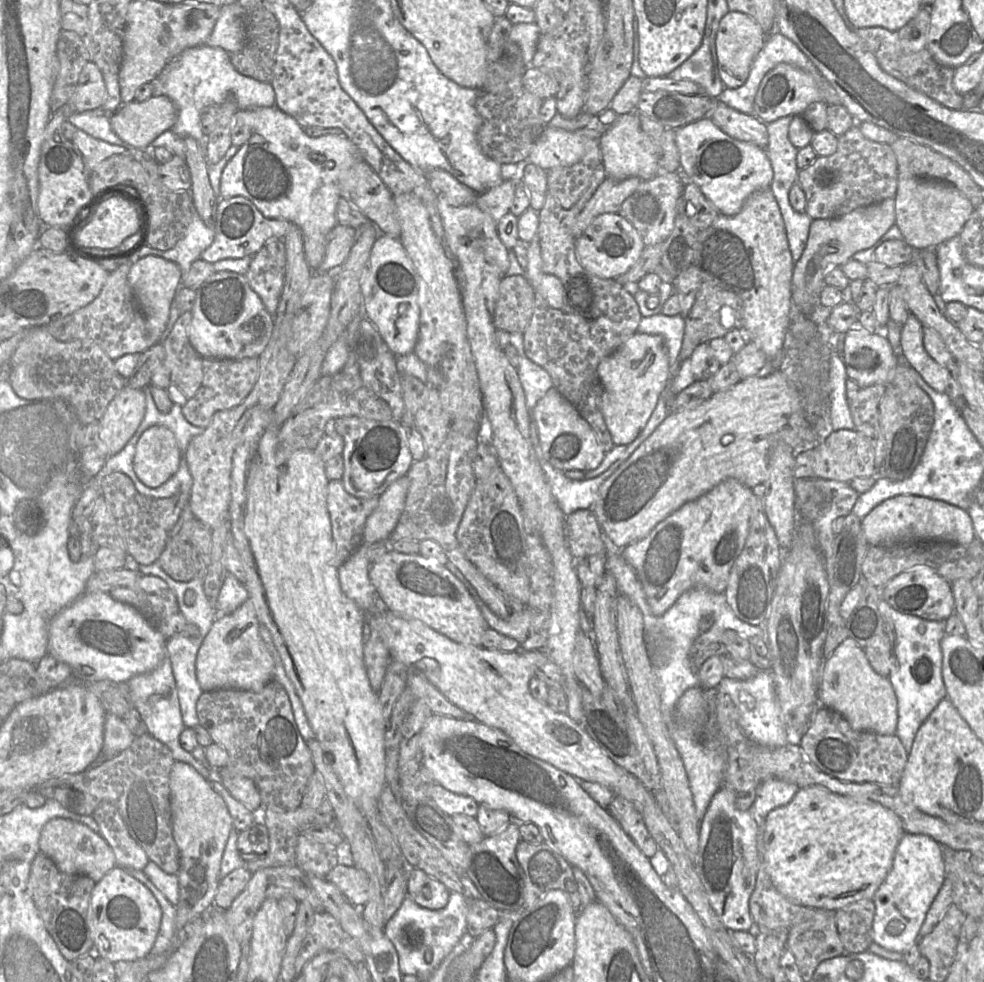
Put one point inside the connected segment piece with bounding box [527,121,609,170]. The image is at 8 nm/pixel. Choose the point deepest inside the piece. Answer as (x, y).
(555, 147)

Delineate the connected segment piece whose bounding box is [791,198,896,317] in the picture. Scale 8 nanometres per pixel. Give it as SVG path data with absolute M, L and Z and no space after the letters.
M893 198L860 207L840 217L813 219L809 226L808 238L799 259L796 261L791 281L791 302L802 314L810 316L820 290L824 286L823 275L827 268L841 266L863 249L875 245L895 225L895 202Z

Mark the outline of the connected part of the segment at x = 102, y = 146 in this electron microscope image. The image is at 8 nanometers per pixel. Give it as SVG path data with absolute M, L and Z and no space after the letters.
M83 130L75 133L71 141L83 156L90 170L95 169L101 162L114 155L130 153L130 148L133 148L111 144L94 138Z

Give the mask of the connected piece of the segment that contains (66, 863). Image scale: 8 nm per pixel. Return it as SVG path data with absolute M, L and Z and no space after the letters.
M53 818L45 823L39 838L39 851L49 857L61 872L85 875L94 882L119 866L111 847L99 832L67 818Z

